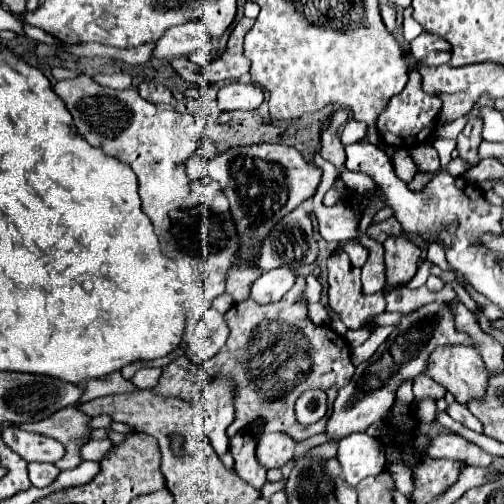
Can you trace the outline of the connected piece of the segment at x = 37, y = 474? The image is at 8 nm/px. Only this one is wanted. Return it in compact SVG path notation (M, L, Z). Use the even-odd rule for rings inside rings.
M30 464L30 470L28 470L28 474L30 474L30 482L34 484L34 486L38 486L38 488L44 488L44 486L48 486L58 474L60 474L60 470L54 466L54 464Z

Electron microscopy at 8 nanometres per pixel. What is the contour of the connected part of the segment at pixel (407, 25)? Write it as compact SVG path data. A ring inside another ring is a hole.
M414 18L404 20L404 24L402 24L402 36L404 36L404 40L406 40L406 42L412 42L418 34L422 34L420 24L416 24Z

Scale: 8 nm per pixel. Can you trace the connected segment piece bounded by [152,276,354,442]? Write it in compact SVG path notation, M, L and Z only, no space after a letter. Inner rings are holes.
M296 276L292 290L286 292L280 302L270 304L270 306L234 306L232 310L228 310L226 320L228 320L228 328L230 328L230 340L226 342L226 346L206 364L192 364L186 356L176 358L174 362L168 364L168 368L164 368L158 386L152 388L154 394L164 396L164 398L180 398L180 400L194 404L200 398L202 388L210 380L216 380L218 376L220 378L232 378L234 380L236 416L234 416L234 422L228 426L230 438L234 434L250 428L256 422L260 422L262 432L286 432L296 442L324 432L324 424L328 420L328 414L326 414L326 418L318 420L316 424L304 426L296 420L294 404L302 392L306 392L310 388L320 388L328 394L328 406L332 406L332 402L336 398L336 390L340 386L348 384L348 378L352 378L354 364L350 362L350 348L342 336L332 332L332 328L326 324L316 326L310 322L308 302L304 300L304 288L306 288L306 276Z

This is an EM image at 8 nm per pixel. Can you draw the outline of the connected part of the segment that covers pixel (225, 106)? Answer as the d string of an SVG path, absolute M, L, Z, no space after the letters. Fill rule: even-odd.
M234 82L218 92L220 110L256 110L264 100L262 90L256 84Z

